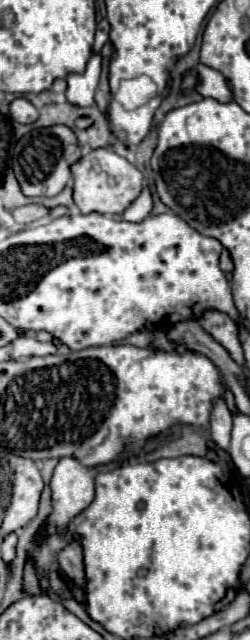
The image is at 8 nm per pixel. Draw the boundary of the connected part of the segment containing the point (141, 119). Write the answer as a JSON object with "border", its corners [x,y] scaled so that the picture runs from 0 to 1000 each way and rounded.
{"border":[[[632,148],[632,152],[624,152],[624,155],[608,155],[600,161],[584,161],[584,164],[552,167],[552,170],[536,170],[536,173],[504,173],[504,170],[488,170],[488,164],[480,164],[480,161],[464,161],[464,158],[456,158],[456,152],[448,152],[440,167],[432,167],[432,192],[440,192],[448,211],[456,211],[456,214],[472,214],[472,220],[480,220],[480,223],[496,223],[496,227],[512,227],[512,223],[552,227],[552,223],[592,211],[600,195],[608,195],[616,173],[632,170],[640,158],[648,158],[648,155],[640,155],[640,148]]]}

